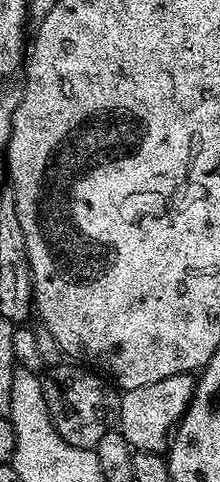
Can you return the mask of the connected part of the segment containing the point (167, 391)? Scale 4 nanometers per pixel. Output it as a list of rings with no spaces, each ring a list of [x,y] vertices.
[[[186,373],[175,377],[163,377],[155,385],[139,385],[139,389],[124,392],[119,399],[119,429],[134,452],[166,450],[171,436],[181,421],[181,416],[193,399],[195,379]]]

